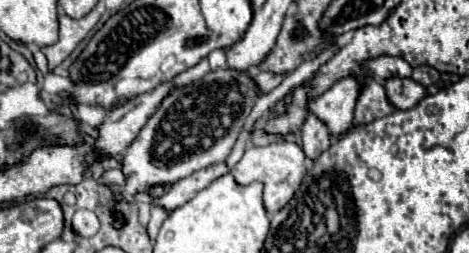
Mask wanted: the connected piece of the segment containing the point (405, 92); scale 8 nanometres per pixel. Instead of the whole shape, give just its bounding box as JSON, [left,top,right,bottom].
[384,78,426,110]

